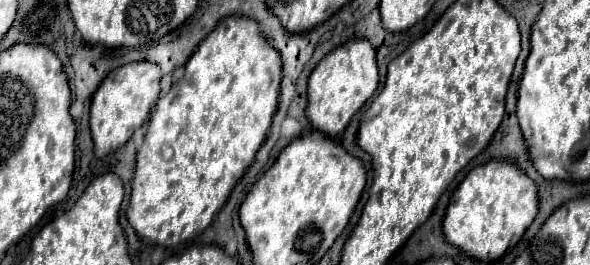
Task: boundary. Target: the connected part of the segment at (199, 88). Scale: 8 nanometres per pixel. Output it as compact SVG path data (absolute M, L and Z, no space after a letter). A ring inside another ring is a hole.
M226 17L218 23L218 27L198 45L198 49L194 51L194 55L190 57L190 61L184 67L184 75L180 81L176 81L170 89L168 95L160 97L152 115L150 115L150 125L148 131L144 135L144 143L138 149L138 161L136 161L136 171L132 177L132 197L130 197L130 205L126 209L126 217L130 221L130 225L136 229L138 237L150 245L162 245L162 247L178 247L182 243L188 243L190 239L198 237L216 217L216 213L222 209L222 205L226 203L232 187L236 185L236 181L244 175L244 171L250 167L250 163L254 161L256 151L260 149L260 145L266 139L266 133L270 129L272 123L272 115L278 107L278 87L280 87L280 79L282 79L282 63L280 63L280 55L278 51L268 43L268 39L262 35L260 25L254 19L248 17Z

